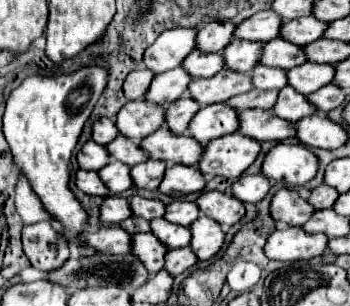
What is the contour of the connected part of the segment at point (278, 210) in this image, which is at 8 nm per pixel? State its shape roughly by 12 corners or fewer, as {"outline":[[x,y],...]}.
{"outline":[[278,190],[272,220],[304,226],[314,208],[296,190]]}

